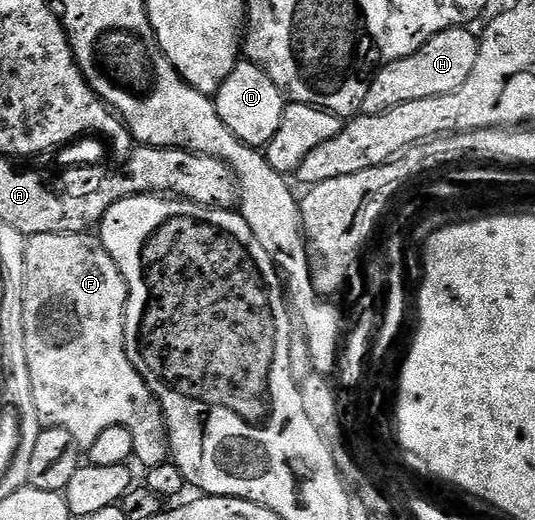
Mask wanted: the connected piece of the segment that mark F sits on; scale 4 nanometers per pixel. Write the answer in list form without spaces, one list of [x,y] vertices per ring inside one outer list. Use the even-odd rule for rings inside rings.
[[[94,232],[62,233],[61,235],[33,235],[27,238],[25,247],[25,279],[23,280],[25,295],[25,355],[29,358],[29,383],[33,383],[33,403],[37,407],[40,426],[52,429],[61,427],[73,435],[80,451],[85,451],[97,443],[101,431],[109,431],[109,427],[125,427],[129,435],[133,435],[136,450],[163,449],[169,445],[167,420],[163,414],[161,403],[153,395],[153,391],[145,383],[145,379],[133,367],[125,347],[125,311],[127,310],[127,284],[109,251],[105,251],[103,242]]]

